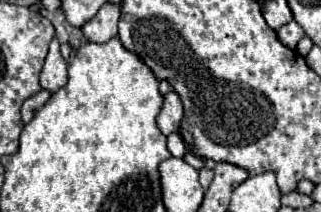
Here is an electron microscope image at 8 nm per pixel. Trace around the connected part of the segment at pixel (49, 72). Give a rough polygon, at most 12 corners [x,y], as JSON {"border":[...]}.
{"border":[[59,41],[49,45],[41,87],[55,93],[67,83],[67,61]]}

